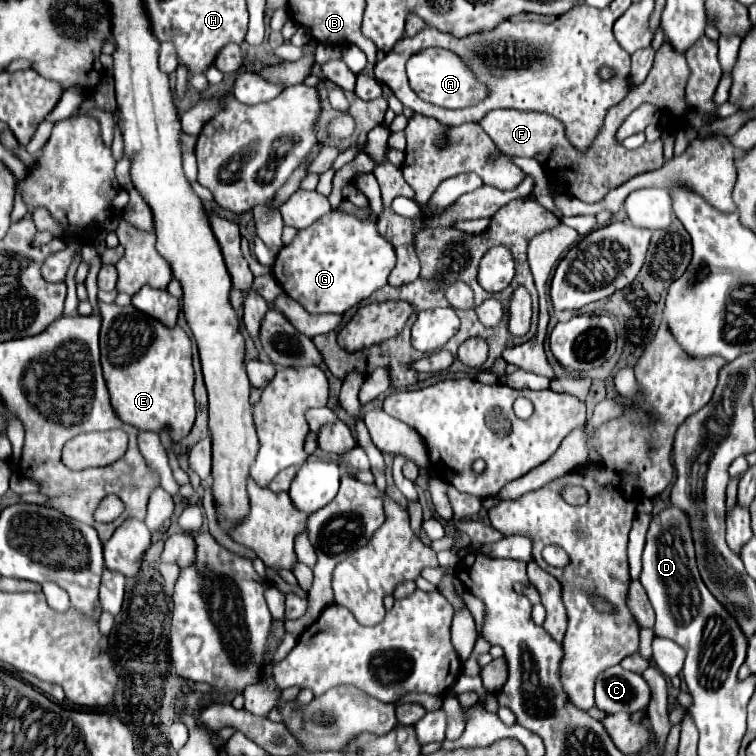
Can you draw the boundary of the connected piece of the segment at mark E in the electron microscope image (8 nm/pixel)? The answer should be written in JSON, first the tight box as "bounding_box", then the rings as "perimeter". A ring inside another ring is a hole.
{"bounding_box":[98,300,196,442],"perimeter":[[[98,300],[102,330],[100,330],[100,352],[102,352],[102,370],[106,388],[110,392],[110,402],[116,416],[140,430],[168,430],[172,442],[180,442],[190,434],[196,420],[196,402],[192,394],[194,386],[194,368],[192,368],[192,342],[188,334],[180,328],[166,328],[158,320],[142,314],[134,306],[114,306]]]}

